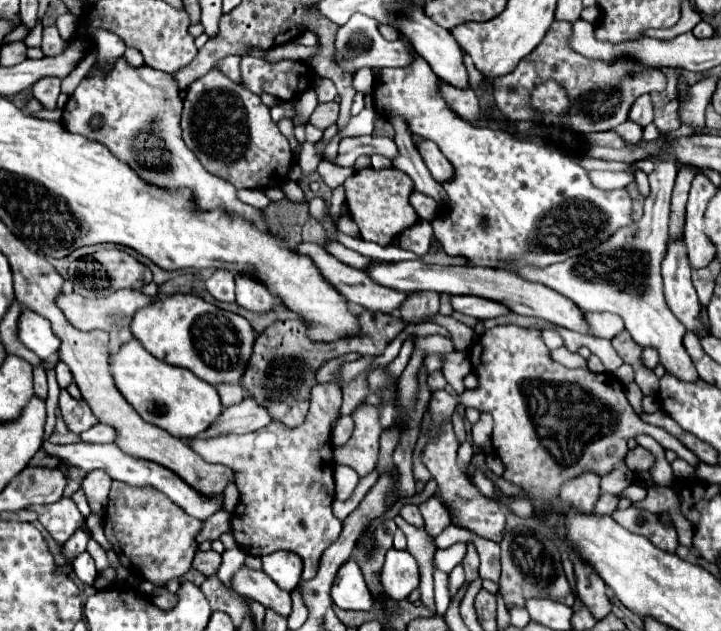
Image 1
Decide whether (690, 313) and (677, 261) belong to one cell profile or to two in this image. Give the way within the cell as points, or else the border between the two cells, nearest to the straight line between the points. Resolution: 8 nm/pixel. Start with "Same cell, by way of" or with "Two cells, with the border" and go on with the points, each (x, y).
Same cell, by way of (685, 303), (681, 270)

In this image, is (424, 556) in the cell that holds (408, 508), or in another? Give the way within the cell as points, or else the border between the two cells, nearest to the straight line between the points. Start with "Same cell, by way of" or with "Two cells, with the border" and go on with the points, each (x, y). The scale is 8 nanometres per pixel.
Two cells, with the border (399, 515), (407, 523), (410, 523), (411, 525), (418, 527), (419, 529), (425, 529)

